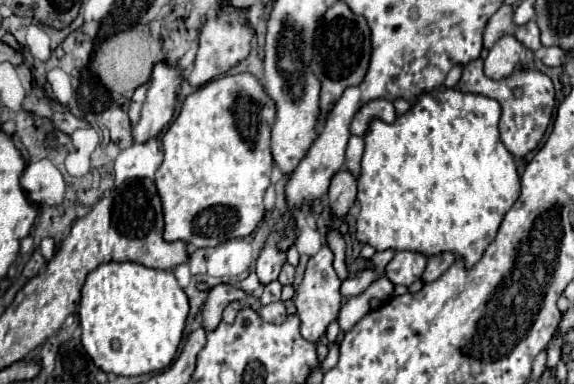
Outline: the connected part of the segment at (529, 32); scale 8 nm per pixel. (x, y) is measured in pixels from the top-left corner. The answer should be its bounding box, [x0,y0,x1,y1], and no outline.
[515,21,541,51]

